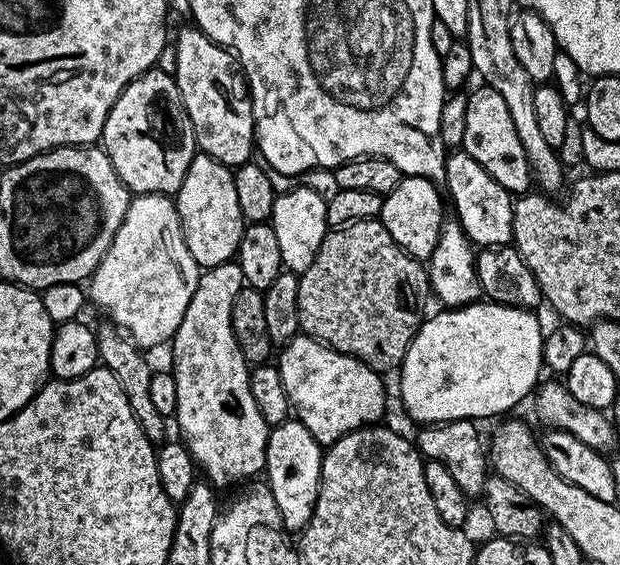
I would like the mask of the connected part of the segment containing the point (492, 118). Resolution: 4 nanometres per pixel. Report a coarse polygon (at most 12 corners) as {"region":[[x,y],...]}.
{"region":[[468,95],[467,151],[515,196],[531,190],[528,157],[507,102]]}

